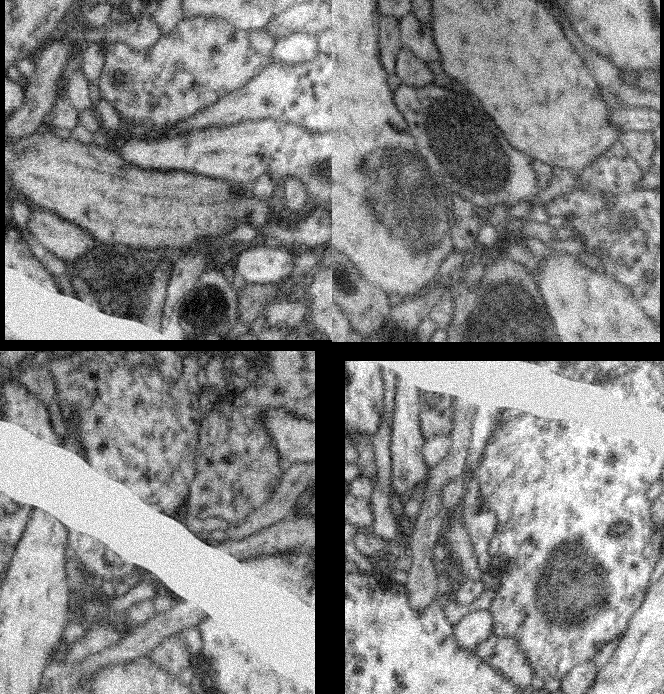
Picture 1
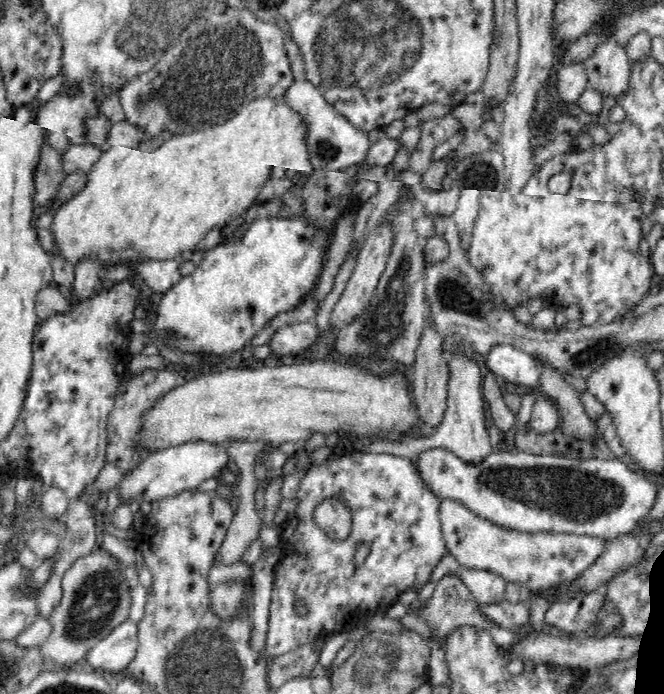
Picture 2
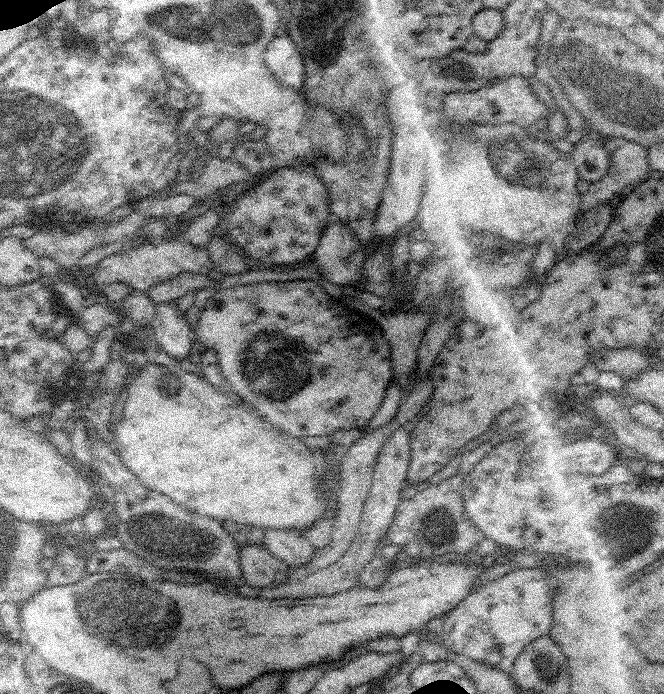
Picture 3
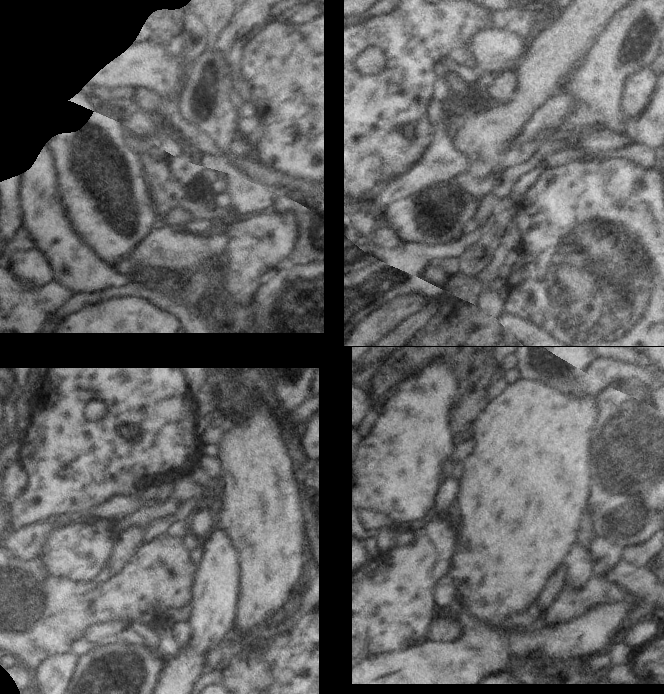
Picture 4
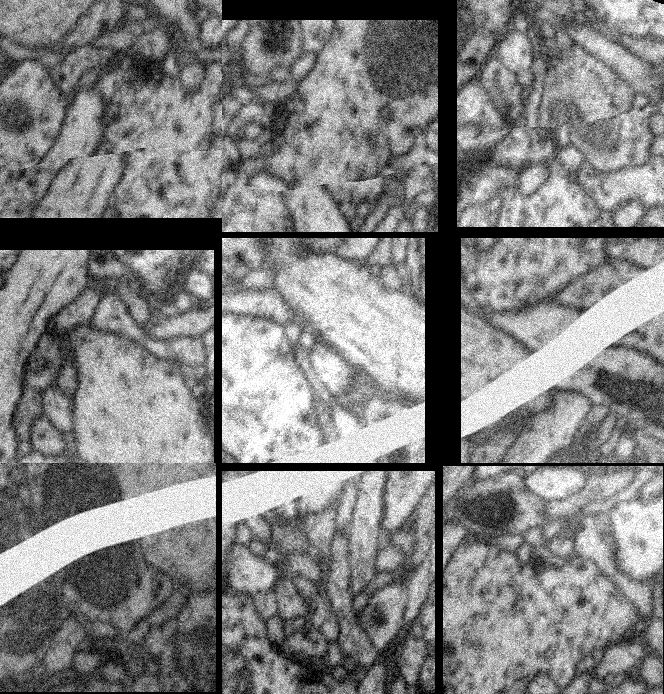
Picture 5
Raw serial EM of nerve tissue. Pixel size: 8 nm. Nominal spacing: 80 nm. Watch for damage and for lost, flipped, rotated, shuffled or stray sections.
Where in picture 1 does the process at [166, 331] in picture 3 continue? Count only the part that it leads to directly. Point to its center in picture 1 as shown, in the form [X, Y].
[619, 118]

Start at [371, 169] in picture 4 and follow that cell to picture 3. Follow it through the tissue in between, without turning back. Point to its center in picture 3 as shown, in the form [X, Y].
[56, 135]

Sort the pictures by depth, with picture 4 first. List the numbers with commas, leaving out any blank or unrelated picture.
4, 2, 5, 1, 3

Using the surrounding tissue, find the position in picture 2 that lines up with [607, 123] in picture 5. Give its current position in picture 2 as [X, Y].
[385, 668]

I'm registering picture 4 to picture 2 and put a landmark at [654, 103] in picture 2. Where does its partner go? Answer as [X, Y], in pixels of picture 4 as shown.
[468, 17]

